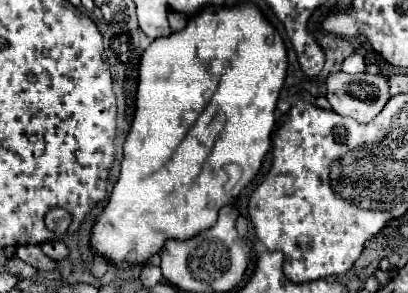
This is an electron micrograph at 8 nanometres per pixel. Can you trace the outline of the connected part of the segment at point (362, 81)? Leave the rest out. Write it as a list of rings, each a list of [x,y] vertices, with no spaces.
[[[332,72],[326,78],[328,102],[340,116],[350,116],[360,124],[372,122],[390,100],[388,80],[382,74]]]

